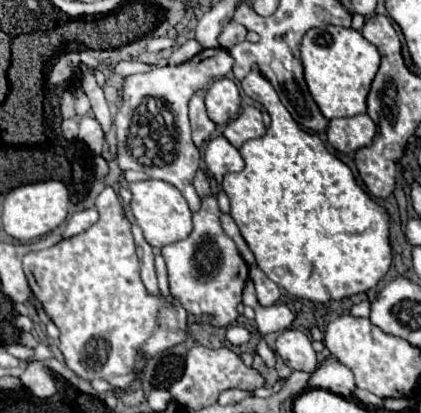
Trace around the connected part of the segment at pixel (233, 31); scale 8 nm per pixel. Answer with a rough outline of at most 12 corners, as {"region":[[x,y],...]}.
{"region":[[227,23],[219,37],[221,47],[229,49],[245,41],[243,25]]}

